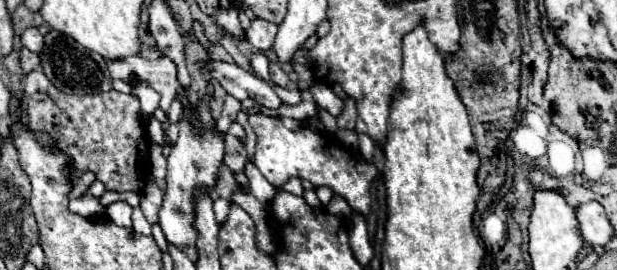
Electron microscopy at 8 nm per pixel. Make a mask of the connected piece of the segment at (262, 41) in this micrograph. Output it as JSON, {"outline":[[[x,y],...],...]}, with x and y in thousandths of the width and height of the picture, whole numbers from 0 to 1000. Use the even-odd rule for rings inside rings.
{"outline":[[[407,70],[407,93],[404,107],[397,115],[397,137],[400,152],[420,181],[420,189],[433,189],[442,174],[446,159],[446,130],[449,130],[449,93],[439,85],[439,78],[429,78],[429,70]]]}

